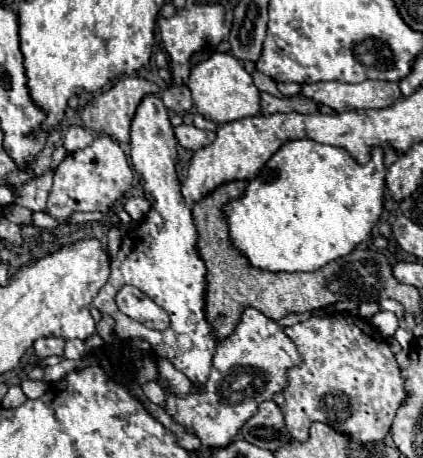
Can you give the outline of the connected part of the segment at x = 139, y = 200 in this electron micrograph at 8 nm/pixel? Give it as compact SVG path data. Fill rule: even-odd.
M133 197L127 199L124 204L125 211L131 215L133 220L143 219L150 208L150 202L143 197Z

